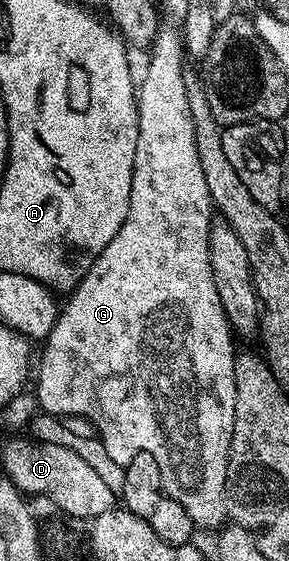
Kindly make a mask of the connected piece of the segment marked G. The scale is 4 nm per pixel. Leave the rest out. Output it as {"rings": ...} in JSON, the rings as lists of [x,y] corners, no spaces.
{"rings":[[[166,30],[159,31],[154,38],[154,43],[148,49],[148,55],[150,55],[150,61],[146,64],[146,73],[140,76],[140,83],[136,88],[138,137],[136,138],[136,154],[132,170],[128,218],[124,218],[124,226],[120,226],[120,230],[116,230],[116,238],[112,238],[112,242],[108,242],[108,246],[104,246],[104,250],[98,255],[96,262],[92,262],[90,269],[82,275],[82,280],[78,283],[77,288],[65,297],[66,302],[64,300],[61,305],[58,320],[41,345],[43,346],[42,361],[39,364],[37,361],[36,364],[36,376],[38,372],[36,395],[39,409],[43,413],[50,413],[61,418],[83,416],[84,419],[91,420],[95,428],[93,431],[102,440],[105,449],[108,450],[109,457],[114,462],[125,466],[128,462],[132,462],[132,458],[136,458],[138,452],[152,454],[152,458],[160,470],[162,489],[166,491],[166,495],[172,497],[180,506],[184,506],[188,518],[199,529],[214,527],[217,529],[227,519],[224,486],[228,474],[232,426],[236,414],[235,337],[232,335],[228,318],[224,314],[224,306],[220,306],[220,294],[216,294],[216,282],[212,278],[212,262],[208,262],[208,234],[212,219],[212,205],[208,182],[204,182],[204,170],[200,170],[200,154],[196,152],[194,123],[192,122],[192,114],[188,110],[188,98],[182,77],[184,43],[181,35],[175,34],[173,36]]]}

